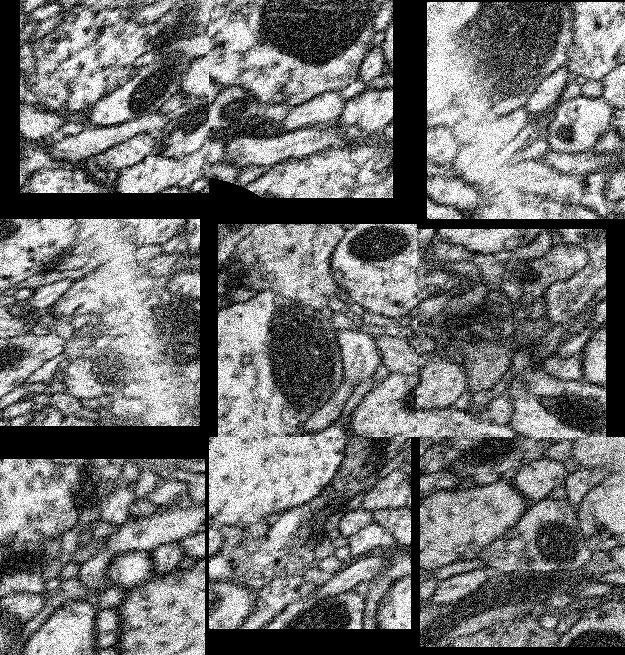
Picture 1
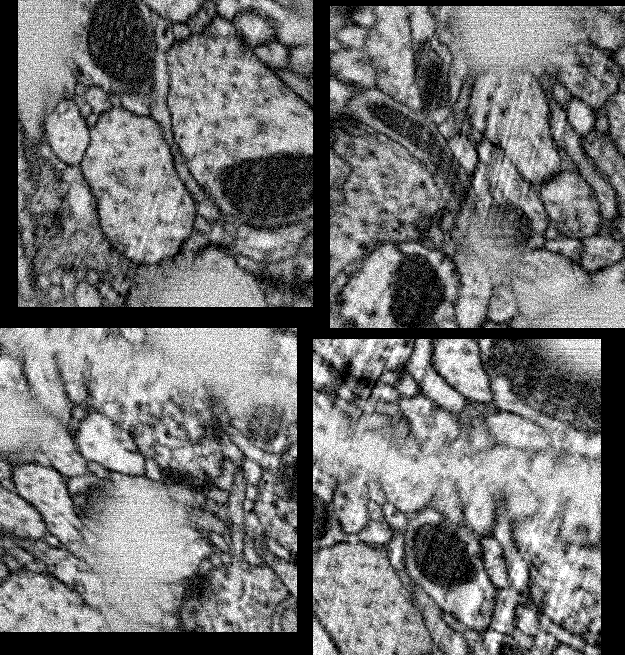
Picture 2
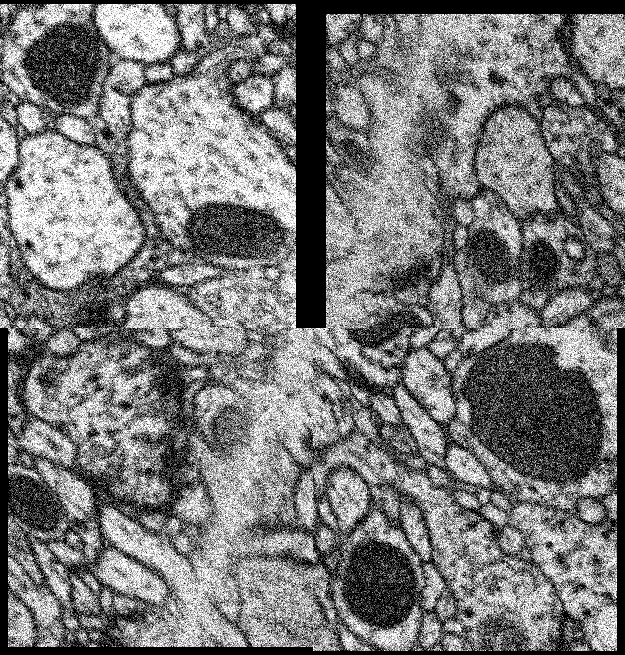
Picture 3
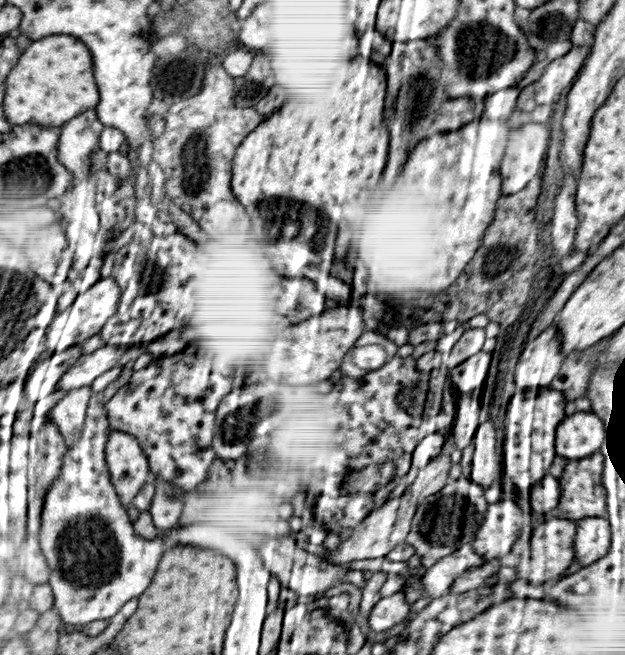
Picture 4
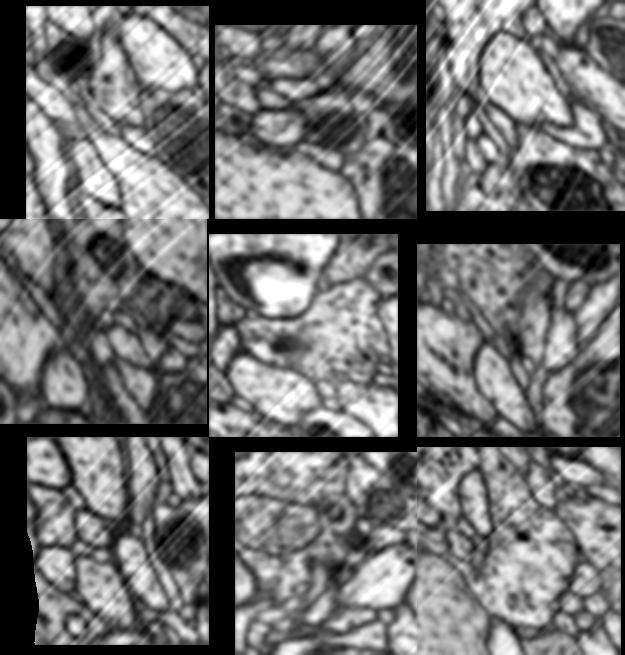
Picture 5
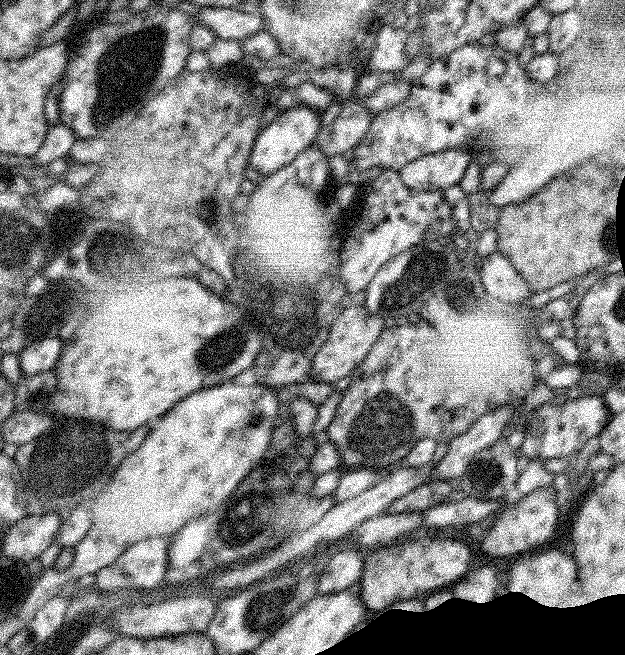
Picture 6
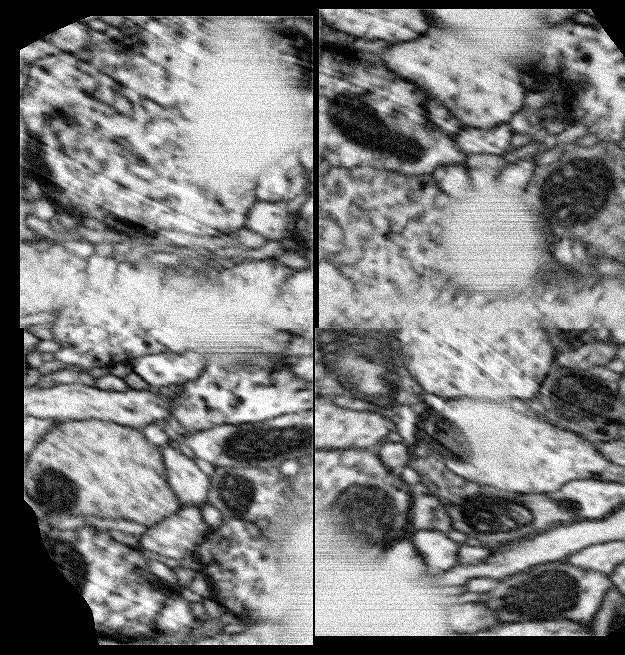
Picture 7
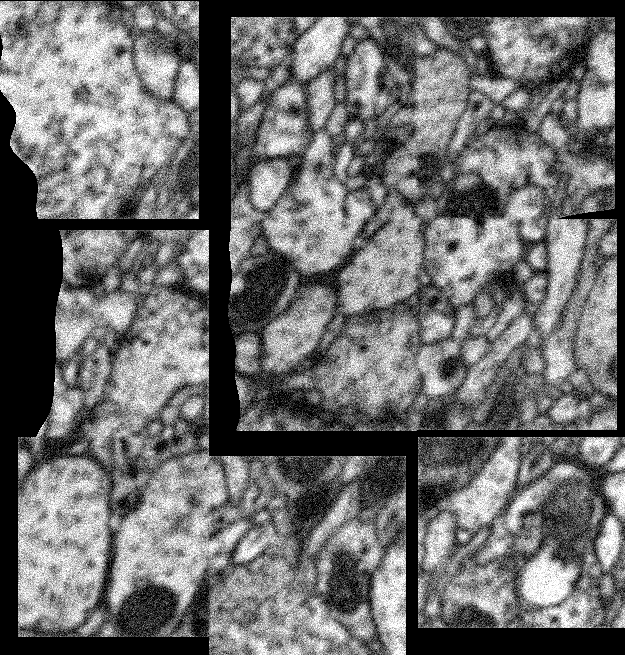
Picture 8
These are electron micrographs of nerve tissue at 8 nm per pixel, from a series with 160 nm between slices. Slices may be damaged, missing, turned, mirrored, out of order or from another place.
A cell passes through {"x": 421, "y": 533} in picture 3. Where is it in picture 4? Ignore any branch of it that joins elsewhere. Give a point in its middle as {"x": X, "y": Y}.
{"x": 46, "y": 462}

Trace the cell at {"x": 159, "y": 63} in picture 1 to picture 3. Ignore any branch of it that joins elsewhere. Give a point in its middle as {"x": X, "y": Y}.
{"x": 43, "y": 440}

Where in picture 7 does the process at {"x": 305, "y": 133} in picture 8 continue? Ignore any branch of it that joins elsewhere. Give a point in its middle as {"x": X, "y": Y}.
{"x": 258, "y": 284}

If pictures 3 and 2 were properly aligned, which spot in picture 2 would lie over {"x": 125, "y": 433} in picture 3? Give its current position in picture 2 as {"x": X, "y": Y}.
{"x": 175, "y": 426}

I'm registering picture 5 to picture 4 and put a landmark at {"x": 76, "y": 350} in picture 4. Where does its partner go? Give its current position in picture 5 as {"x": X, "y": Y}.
{"x": 517, "y": 432}

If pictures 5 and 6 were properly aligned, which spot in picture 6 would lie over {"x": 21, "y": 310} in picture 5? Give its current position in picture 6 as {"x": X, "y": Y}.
{"x": 285, "y": 624}

